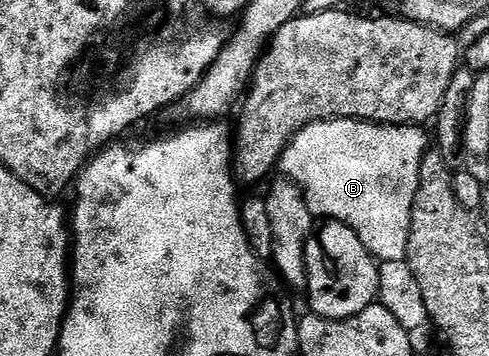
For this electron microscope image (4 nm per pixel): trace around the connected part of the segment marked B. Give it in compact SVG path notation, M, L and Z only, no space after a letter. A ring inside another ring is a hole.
M329 118L313 122L299 130L285 146L280 170L301 188L310 213L319 219L335 218L344 223L368 248L379 263L400 261L408 252L408 236L412 224L412 204L420 182L420 164L428 143L421 125L383 126L376 122L360 122L356 118Z

